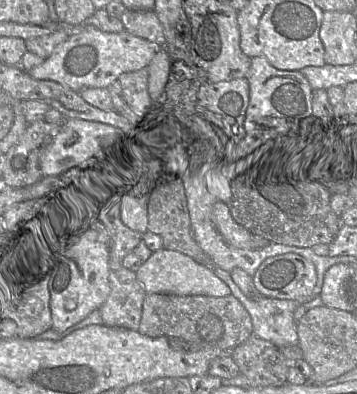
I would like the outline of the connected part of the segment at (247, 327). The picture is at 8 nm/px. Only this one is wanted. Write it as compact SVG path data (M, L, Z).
M146 293L138 331L149 337L166 336L170 339L170 344L177 349L200 350L203 347L218 347L221 350L233 350L253 334L253 326L248 311L232 294L214 297Z

